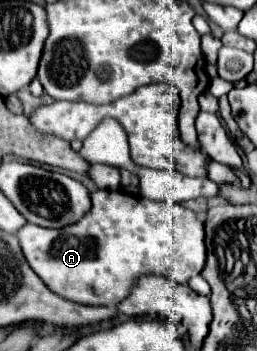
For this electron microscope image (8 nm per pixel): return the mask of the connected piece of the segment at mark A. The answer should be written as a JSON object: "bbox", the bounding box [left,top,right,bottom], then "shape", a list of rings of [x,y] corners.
{"bbox":[18,190,206,306],"shape":[[[98,190],[92,194],[92,210],[80,220],[80,224],[72,224],[70,228],[62,228],[62,230],[48,230],[48,228],[42,228],[42,226],[36,226],[36,224],[24,224],[20,230],[18,230],[18,238],[20,238],[20,246],[22,246],[22,252],[28,260],[28,264],[32,266],[32,270],[44,280],[44,284],[52,290],[52,292],[58,292],[60,296],[64,298],[70,298],[74,302],[80,302],[80,304],[102,304],[102,306],[116,306],[118,302],[122,302],[136,278],[144,276],[144,274],[164,274],[168,278],[172,278],[174,282],[178,284],[186,284],[188,278],[196,276],[202,272],[204,268],[204,262],[206,262],[206,246],[204,246],[204,222],[196,218],[196,212],[192,212],[190,208],[184,208],[182,204],[178,202],[154,202],[154,200],[148,200],[144,196],[134,196],[134,194],[126,194],[126,192],[114,192],[114,190]]]}

